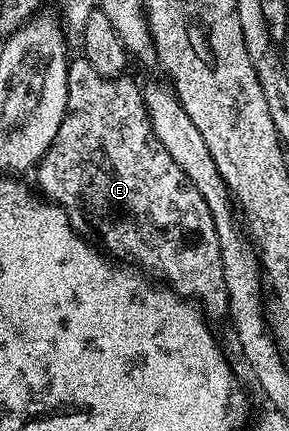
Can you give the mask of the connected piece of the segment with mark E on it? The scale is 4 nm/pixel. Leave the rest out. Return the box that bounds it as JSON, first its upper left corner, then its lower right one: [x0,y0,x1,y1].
[36,66,230,317]

